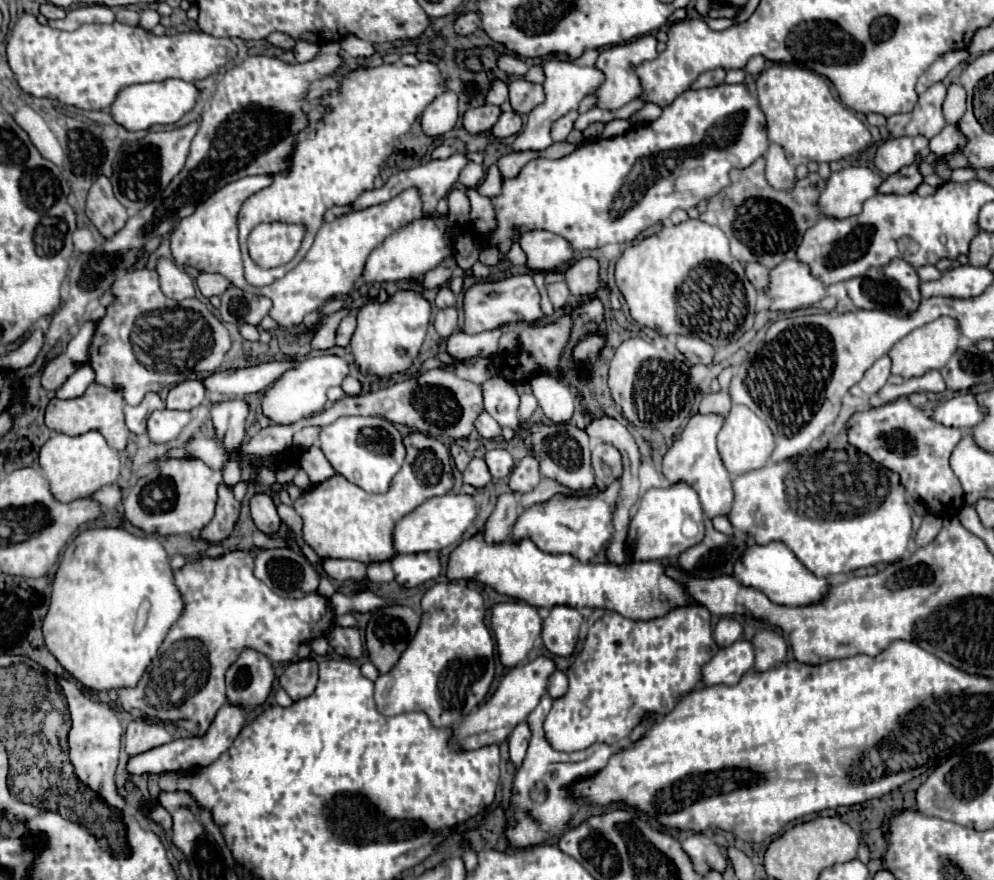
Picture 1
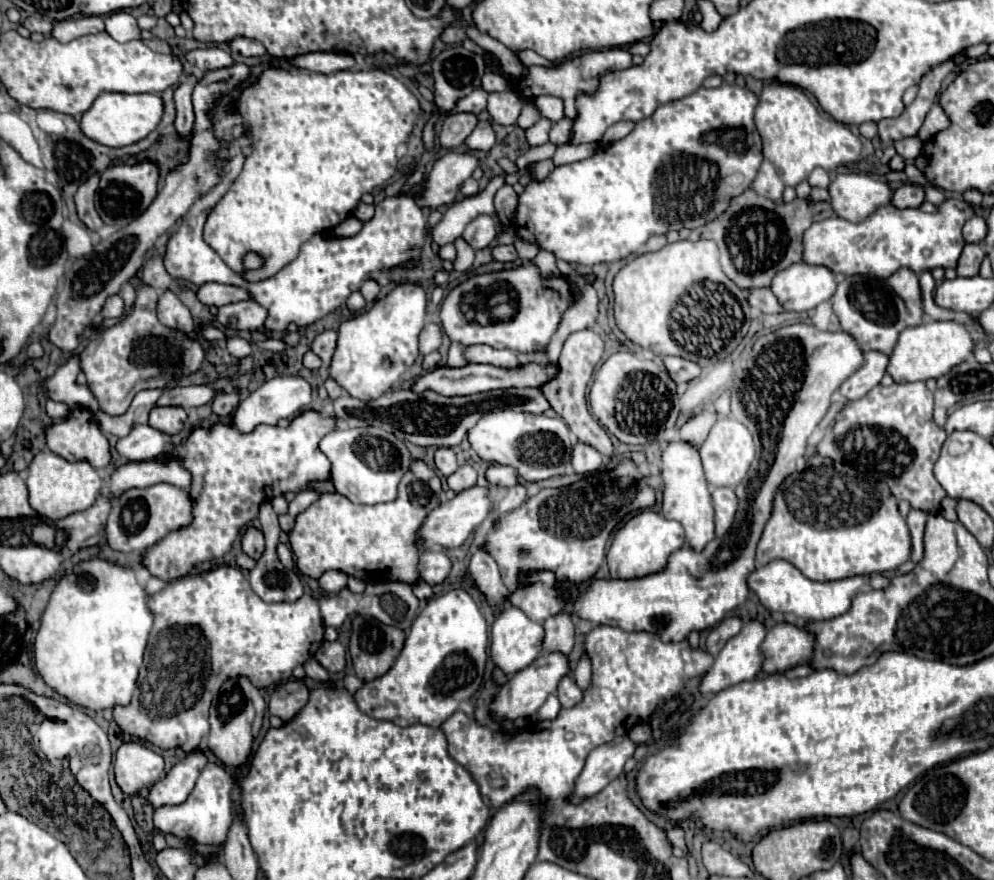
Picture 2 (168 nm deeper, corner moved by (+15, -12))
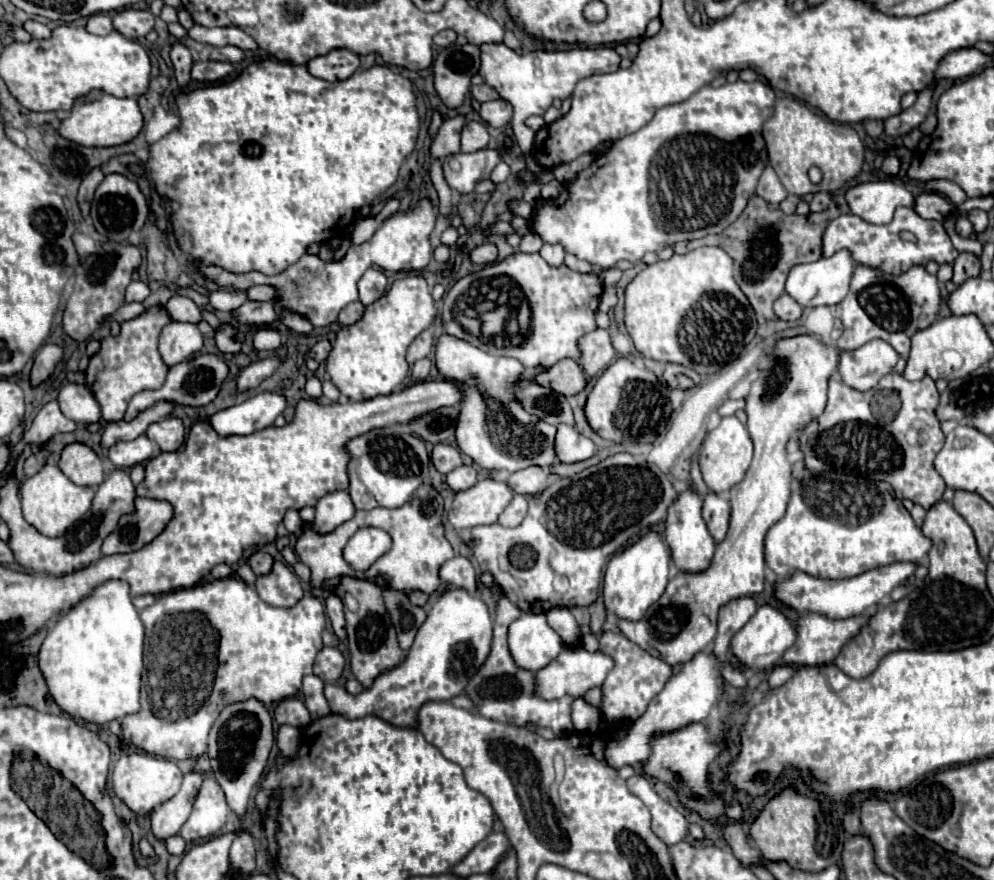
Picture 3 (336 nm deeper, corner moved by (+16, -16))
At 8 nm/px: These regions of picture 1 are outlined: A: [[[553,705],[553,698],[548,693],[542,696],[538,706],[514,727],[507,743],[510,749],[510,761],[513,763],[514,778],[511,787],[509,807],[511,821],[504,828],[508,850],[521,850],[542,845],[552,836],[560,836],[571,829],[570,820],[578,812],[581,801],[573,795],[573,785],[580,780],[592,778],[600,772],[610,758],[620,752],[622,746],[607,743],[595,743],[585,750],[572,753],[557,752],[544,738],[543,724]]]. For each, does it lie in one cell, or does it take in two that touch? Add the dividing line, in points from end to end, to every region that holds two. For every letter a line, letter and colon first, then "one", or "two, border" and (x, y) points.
A: two, border (524, 721), (529, 725), (531, 736), (525, 755), (515, 770)

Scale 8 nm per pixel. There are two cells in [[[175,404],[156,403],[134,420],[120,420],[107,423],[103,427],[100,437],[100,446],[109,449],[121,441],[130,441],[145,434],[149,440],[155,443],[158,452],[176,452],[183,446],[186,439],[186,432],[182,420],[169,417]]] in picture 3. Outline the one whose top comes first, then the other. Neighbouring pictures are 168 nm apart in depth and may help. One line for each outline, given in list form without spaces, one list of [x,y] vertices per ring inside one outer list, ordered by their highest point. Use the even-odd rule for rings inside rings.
[[[156,403],[155,407],[150,407],[140,415],[136,416],[134,420],[120,420],[118,422],[107,423],[103,427],[103,433],[100,437],[100,446],[103,449],[109,449],[114,444],[121,441],[130,441],[138,438],[141,434],[146,433],[146,429],[153,422],[163,420],[169,417],[175,404],[172,403]]]
[[[167,417],[150,424],[145,435],[155,443],[158,452],[176,452],[185,443],[186,432],[182,420]]]

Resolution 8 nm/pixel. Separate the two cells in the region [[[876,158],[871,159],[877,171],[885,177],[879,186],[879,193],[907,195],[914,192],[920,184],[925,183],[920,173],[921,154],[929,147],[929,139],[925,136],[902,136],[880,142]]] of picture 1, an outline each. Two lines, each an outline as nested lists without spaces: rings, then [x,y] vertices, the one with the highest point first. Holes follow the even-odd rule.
[[[902,136],[880,142],[876,158],[871,159],[877,171],[884,177],[898,172],[903,166],[914,163],[915,156],[929,147],[929,139],[925,136]]]
[[[918,156],[916,162],[903,166],[898,172],[885,177],[884,182],[879,186],[879,193],[907,195],[914,192],[920,184],[925,183],[919,170],[920,160],[921,157]]]

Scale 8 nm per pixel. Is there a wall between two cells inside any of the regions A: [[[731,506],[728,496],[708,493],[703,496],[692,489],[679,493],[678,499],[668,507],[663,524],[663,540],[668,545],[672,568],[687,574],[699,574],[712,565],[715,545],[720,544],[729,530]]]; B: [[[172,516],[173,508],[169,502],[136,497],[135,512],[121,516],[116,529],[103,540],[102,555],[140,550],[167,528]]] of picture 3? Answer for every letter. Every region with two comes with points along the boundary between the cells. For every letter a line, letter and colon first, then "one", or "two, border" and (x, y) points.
A: two, border (702, 496), (701, 517), (715, 544)
B: one

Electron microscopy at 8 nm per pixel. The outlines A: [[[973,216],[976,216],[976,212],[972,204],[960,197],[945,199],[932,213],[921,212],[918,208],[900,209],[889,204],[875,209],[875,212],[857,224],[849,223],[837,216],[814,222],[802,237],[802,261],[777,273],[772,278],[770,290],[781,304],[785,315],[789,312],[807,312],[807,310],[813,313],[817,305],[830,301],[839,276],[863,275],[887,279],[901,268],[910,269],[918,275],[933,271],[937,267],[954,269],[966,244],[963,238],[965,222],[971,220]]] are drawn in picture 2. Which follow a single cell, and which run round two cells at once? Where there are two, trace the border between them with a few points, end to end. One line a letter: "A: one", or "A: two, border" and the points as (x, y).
A: two, border (801, 261), (809, 265), (826, 266), (838, 276)

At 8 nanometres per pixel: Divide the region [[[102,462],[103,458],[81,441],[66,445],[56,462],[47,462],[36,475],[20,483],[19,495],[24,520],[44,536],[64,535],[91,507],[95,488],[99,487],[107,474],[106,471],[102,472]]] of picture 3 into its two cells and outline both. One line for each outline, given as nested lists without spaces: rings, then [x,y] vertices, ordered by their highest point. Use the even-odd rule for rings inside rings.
[[[81,441],[66,445],[56,465],[77,486],[99,487],[107,472],[102,472],[103,458]]]
[[[50,461],[36,475],[27,477],[20,483],[21,510],[24,520],[36,528],[37,532],[49,537],[64,535],[92,505],[95,488],[77,486],[61,472],[56,462]]]

